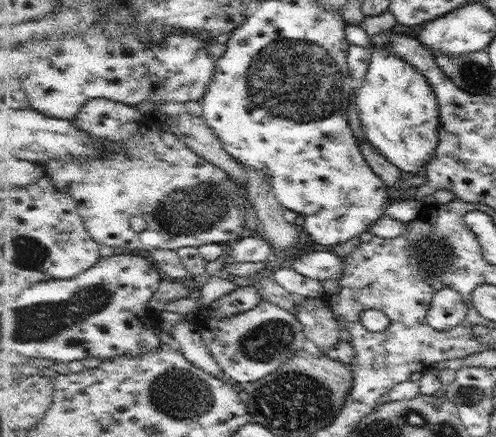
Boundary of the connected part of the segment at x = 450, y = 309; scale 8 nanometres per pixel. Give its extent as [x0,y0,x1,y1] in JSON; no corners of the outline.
[428,287,468,331]

